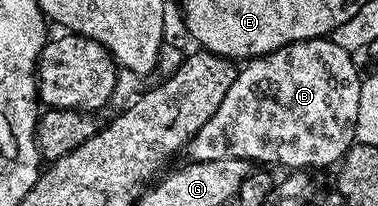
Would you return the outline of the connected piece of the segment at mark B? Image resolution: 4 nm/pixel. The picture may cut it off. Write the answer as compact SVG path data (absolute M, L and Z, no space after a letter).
M331 38L293 42L264 56L248 59L236 71L233 86L229 86L229 94L225 94L221 106L217 106L217 114L213 114L191 140L190 159L247 159L259 166L280 164L283 170L314 170L338 165L356 143L355 127L361 124L357 114L361 71L355 59Z

